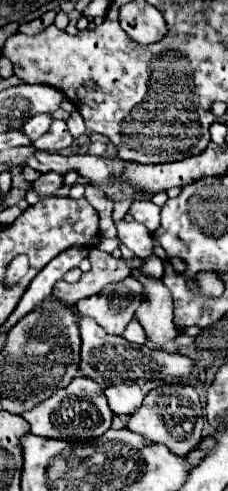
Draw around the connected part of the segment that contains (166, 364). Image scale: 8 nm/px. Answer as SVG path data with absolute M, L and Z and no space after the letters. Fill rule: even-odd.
M79 316L79 330L81 330L81 338L83 338L83 346L81 346L81 362L79 362L79 368L81 368L81 374L85 378L91 378L95 382L99 382L103 388L111 386L111 384L117 384L117 382L127 382L127 384L133 384L133 382L147 382L147 380L165 380L165 378L181 378L181 376L189 376L193 374L193 368L195 368L195 362L187 356L181 356L181 354L171 354L171 352L165 352L161 348L153 348L149 344L145 346L135 346L131 342L127 342L125 338L121 336L111 336L111 334L105 334L105 330L93 322L93 318L87 318L87 316ZM151 362L161 362L161 368L163 374L161 378L149 378L149 372L145 372L151 364Z

